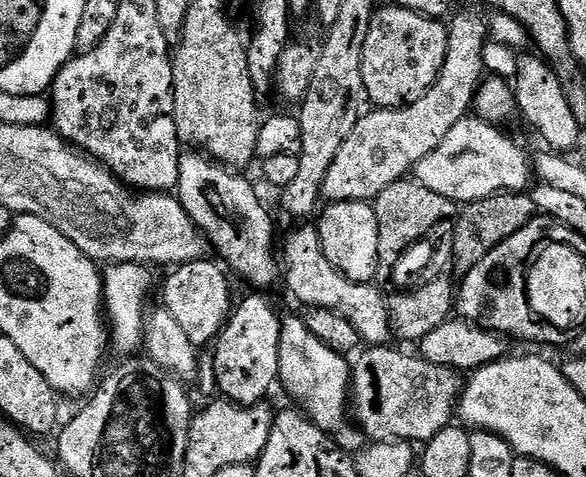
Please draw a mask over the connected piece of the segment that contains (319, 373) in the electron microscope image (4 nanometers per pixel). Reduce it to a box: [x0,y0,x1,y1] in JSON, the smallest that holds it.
[278,319,368,453]

